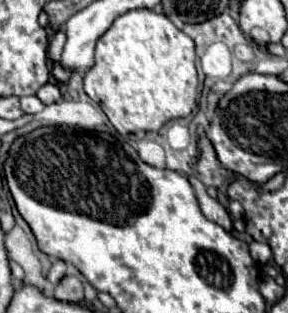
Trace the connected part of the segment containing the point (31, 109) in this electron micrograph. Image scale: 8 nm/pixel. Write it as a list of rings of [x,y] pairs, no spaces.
[[[23,96],[21,98],[21,108],[25,114],[37,114],[45,108],[45,104],[37,96]]]

